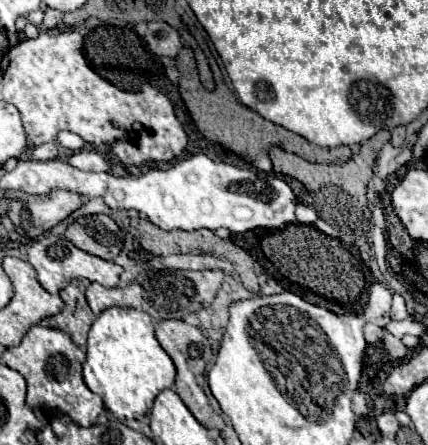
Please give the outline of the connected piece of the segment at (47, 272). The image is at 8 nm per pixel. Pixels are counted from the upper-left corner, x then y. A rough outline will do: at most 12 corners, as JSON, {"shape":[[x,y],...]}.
{"shape":[[59,235],[29,245],[29,263],[51,294],[87,279],[115,287],[121,267]]}

